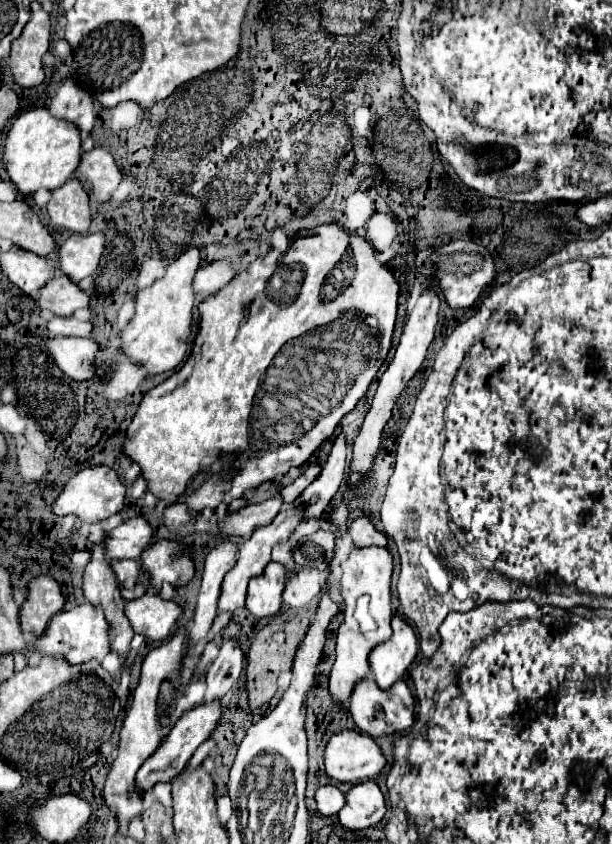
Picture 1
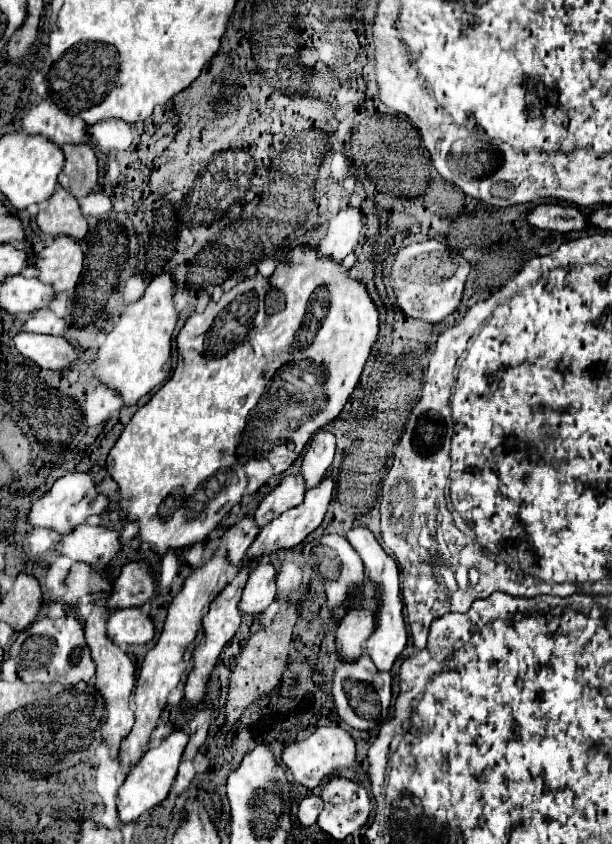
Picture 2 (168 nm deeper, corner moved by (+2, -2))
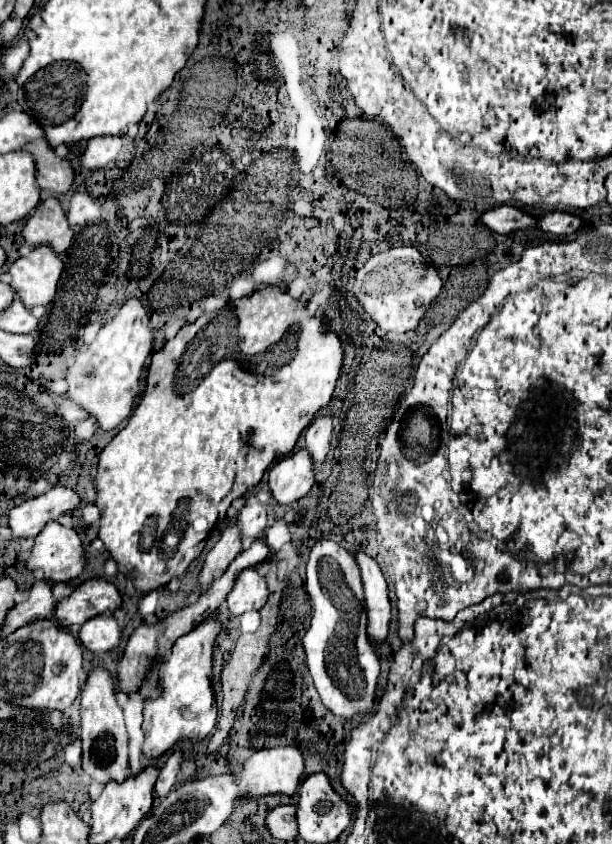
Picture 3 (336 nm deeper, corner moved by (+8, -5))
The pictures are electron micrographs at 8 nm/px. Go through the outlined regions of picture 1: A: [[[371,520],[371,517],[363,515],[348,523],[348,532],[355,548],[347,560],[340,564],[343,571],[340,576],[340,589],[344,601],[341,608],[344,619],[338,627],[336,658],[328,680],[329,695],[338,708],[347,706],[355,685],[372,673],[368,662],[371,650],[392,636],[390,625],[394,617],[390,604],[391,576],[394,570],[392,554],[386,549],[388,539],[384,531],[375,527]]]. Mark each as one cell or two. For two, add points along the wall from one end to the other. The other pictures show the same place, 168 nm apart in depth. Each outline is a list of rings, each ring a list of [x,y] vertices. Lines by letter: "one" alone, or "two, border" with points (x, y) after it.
A: two, border (355, 547), (364, 545), (380, 545), (385, 547)

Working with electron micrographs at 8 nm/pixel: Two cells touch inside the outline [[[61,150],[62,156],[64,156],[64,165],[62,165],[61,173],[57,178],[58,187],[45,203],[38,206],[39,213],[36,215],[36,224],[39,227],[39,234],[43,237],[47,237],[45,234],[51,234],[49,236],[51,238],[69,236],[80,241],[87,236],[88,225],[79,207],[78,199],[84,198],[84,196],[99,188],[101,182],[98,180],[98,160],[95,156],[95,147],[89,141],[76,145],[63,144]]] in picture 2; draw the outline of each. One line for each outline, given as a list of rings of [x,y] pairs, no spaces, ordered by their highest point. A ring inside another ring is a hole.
[[[89,141],[82,144],[61,145],[64,165],[58,175],[61,185],[75,199],[82,199],[93,190],[99,188],[99,170],[95,147]]]
[[[58,185],[54,194],[38,206],[36,224],[39,234],[43,237],[47,237],[45,234],[51,234],[51,238],[69,236],[77,241],[85,239],[88,225],[81,211],[78,199]]]

